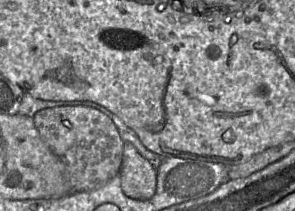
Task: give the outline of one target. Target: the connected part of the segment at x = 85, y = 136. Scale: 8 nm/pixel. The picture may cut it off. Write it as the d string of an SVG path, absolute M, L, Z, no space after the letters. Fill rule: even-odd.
M83 106L53 107L38 111L32 119L42 140L63 161L70 192L98 189L119 173L124 141L113 121L101 111Z

